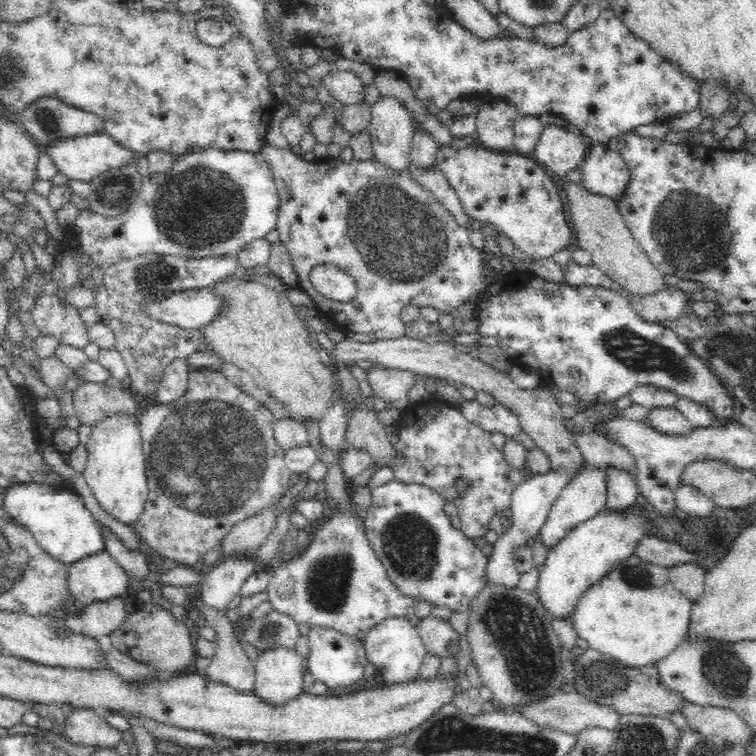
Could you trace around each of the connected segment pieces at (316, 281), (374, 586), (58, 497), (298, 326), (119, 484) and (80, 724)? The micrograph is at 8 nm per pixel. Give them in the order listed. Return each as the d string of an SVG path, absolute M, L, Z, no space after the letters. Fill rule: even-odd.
M333 267L316 268L311 282L319 294L338 302L338 304L346 304L354 298L354 281L350 279L350 276L346 276L343 271L338 271Z
M351 494L346 506L336 506L336 512L330 514L322 528L317 531L306 548L281 557L278 565L269 568L268 600L274 609L290 615L297 624L330 627L344 636L361 641L386 619L402 618L410 622L414 618L415 602L402 596L388 580L384 567L369 544L363 511L354 502Z
M36 483L5 484L1 509L30 532L38 546L64 565L103 550L102 535L80 496L66 489Z
M250 277L243 280L220 282L214 288L217 288L217 292L230 296L233 299L233 306L218 321L202 330L205 338L212 342L214 349L222 357L232 361L246 374L249 374L256 387L272 399L272 403L276 405L276 410L273 412L276 419L292 419L303 425L308 422L320 425L326 418L326 414L331 412L334 404L339 400L342 386L337 366L322 362L318 350L312 346L312 340L310 340L305 324L295 314L294 306L284 295L276 294L274 298L268 296L266 300L266 294L274 294L274 291L254 284Z
M110 416L98 422L91 427L86 448L88 460L86 468L81 472L82 480L85 480L102 512L119 521L122 526L132 527L144 514L150 490L143 438L137 419Z
M78 708L65 718L69 742L87 747L116 749L124 734L109 725L96 710Z

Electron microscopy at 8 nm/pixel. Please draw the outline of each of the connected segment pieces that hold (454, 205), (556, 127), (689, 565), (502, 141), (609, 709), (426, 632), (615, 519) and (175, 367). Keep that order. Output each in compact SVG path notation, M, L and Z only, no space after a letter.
M410 164L410 172L412 176L425 188L432 198L439 202L453 217L460 228L467 231L472 231L472 220L470 213L466 212L462 201L456 190L448 182L448 179L438 170L424 174L415 169L413 164Z
M544 123L533 157L556 178L582 166L587 152L581 139L564 129L564 123Z
M692 561L669 567L669 577L672 584L692 601L695 601L703 593L706 573L705 569Z
M507 100L483 104L477 112L475 145L496 153L515 153L513 122L520 112Z
M580 692L552 696L552 698L546 700L546 702L532 704L532 706L520 710L520 714L530 717L532 721L556 728L562 732L568 732L569 734L580 734L586 730L586 728L601 728L602 730L612 731L618 726L618 723L622 720L622 716L625 715L618 711L616 707L612 707L612 705L606 703L600 703L594 699L589 699Z
M434 617L422 618L416 626L417 633L426 650L432 651L440 658L458 655L458 634L448 622L440 622Z
M602 510L590 520L577 524L562 540L548 548L547 559L539 567L534 593L546 614L560 623L573 622L574 612L588 588L632 555L632 549L642 536L646 536L646 530L639 512L623 516Z
M174 360L164 371L162 380L152 396L154 406L166 407L178 401L187 392L190 366L185 360Z

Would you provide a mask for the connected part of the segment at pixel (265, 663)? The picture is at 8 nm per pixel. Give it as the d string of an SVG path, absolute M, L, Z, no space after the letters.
M275 645L264 649L255 660L256 686L252 692L272 703L290 700L305 691L309 668L295 647Z

